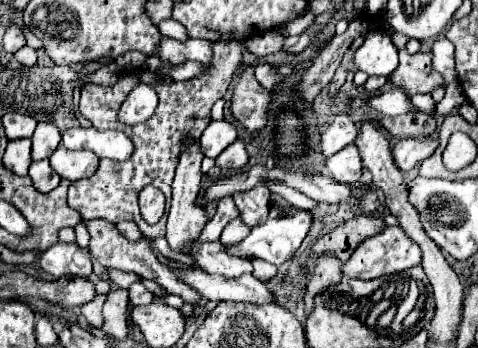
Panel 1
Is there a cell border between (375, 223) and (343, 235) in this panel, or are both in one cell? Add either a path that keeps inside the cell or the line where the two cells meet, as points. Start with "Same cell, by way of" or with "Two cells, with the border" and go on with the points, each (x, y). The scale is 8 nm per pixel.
Same cell, by way of (341, 233)

